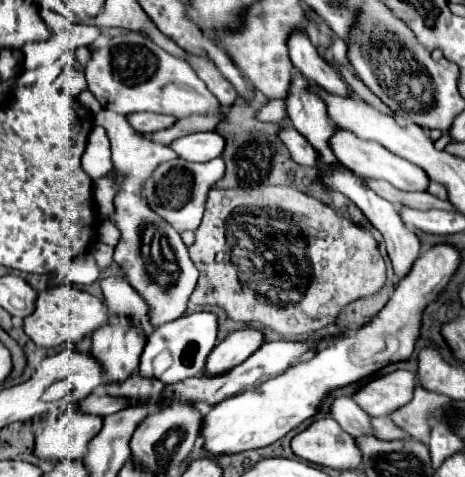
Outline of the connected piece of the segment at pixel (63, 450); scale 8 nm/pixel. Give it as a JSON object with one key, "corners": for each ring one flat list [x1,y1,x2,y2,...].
{"corners":[[67,407,59,419,49,421,35,437,33,455,45,461,83,459,89,449,89,441,101,431,103,419,97,415,85,415,77,407]]}

